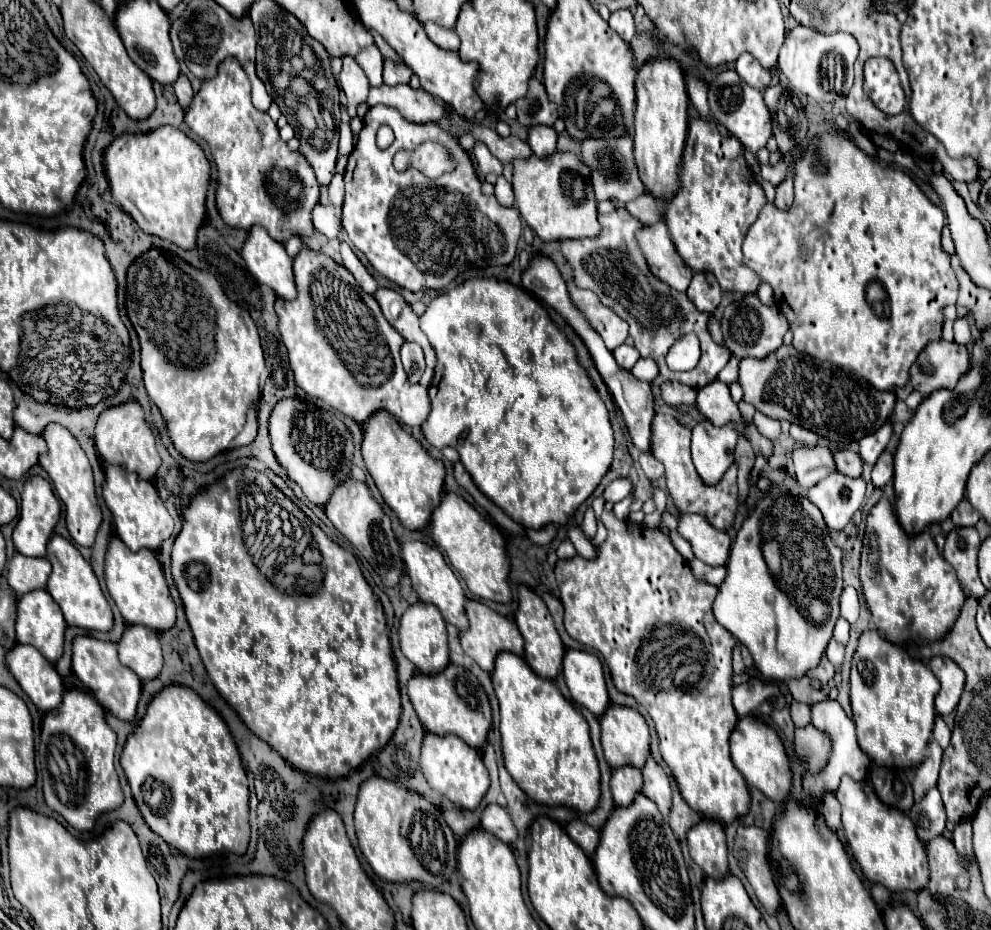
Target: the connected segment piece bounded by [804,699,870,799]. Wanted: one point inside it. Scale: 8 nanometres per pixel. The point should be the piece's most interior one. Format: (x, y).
(847, 758)

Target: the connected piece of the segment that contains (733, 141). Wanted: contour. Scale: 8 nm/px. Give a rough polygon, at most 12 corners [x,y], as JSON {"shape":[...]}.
{"shape":[[694,119],[664,201],[676,251],[756,293],[742,245],[766,205],[742,143]]}

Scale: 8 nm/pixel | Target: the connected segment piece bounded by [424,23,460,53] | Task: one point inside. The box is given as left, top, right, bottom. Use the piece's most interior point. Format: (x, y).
(447, 39)

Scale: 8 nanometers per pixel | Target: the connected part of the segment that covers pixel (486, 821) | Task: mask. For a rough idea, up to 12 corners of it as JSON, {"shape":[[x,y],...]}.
{"shape":[[488,805],[482,829],[506,845],[516,841],[516,829],[504,807]]}

